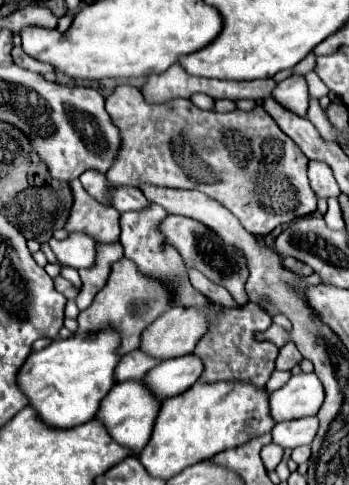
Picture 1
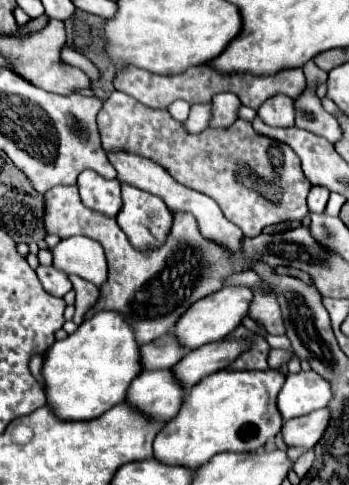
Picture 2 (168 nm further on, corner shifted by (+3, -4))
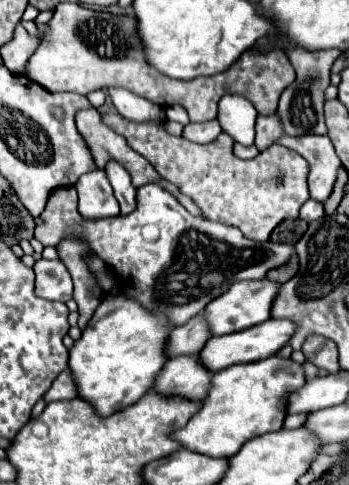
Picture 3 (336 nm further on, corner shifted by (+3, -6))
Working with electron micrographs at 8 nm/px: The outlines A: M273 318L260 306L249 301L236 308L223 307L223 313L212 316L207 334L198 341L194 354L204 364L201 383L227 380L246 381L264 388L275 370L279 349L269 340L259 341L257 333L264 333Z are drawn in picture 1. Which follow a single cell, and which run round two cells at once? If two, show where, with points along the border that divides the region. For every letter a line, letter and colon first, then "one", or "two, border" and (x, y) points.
A: one

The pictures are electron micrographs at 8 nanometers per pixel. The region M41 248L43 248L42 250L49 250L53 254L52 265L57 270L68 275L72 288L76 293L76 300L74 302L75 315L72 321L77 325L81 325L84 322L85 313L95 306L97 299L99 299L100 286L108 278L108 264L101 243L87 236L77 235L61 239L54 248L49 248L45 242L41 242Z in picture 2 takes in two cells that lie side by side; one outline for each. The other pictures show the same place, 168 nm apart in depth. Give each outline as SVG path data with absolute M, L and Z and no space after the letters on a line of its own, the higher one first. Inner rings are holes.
M87 236L61 239L54 248L41 242L42 250L53 254L53 266L67 275L76 275L100 287L108 278L108 264L100 242Z
M68 275L68 277L76 293L75 315L72 321L77 325L81 325L84 322L85 313L97 303L100 296L100 287L76 275Z

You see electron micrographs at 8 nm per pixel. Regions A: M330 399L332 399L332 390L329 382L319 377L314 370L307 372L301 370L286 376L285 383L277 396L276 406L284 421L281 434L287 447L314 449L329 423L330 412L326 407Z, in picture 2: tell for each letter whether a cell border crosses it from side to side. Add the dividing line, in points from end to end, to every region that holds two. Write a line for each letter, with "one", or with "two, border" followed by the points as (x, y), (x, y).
A: two, border (325, 408), (314, 409), (304, 415), (284, 421)

